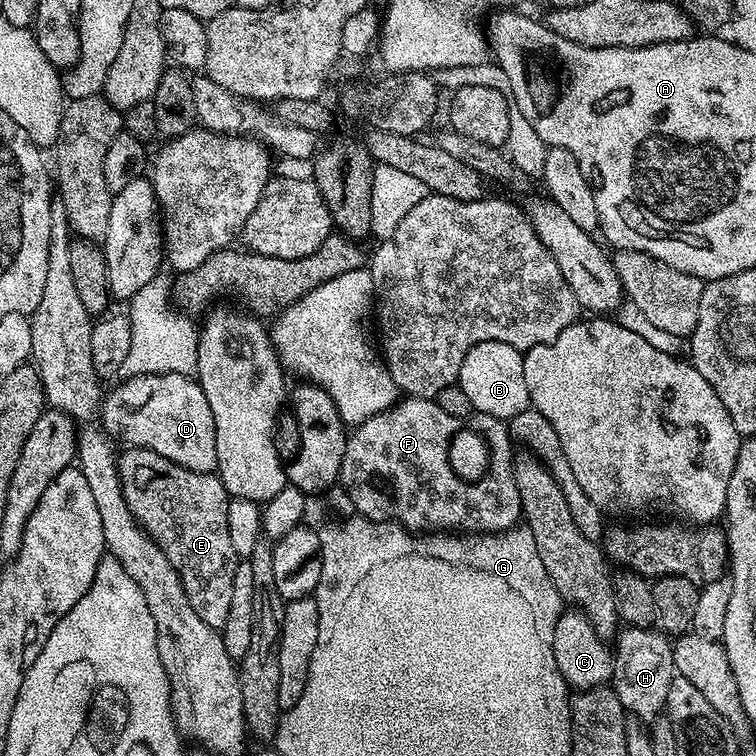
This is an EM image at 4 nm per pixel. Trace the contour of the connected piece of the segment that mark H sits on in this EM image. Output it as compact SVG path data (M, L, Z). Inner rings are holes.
M625 627L615 637L610 687L629 717L651 722L665 711L666 694L670 694L670 682L676 677L672 645L673 641L655 627Z

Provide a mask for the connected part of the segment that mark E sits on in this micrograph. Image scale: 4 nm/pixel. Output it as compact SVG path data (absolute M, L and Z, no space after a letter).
M131 446L125 447L117 455L116 465L130 512L146 530L146 534L150 534L150 538L158 542L162 554L170 558L170 566L178 570L182 586L186 590L186 598L190 598L190 606L194 606L198 618L202 618L206 626L217 630L223 629L226 618L230 618L230 593L234 591L232 583L238 557L234 554L234 545L230 542L230 529L226 524L230 497L219 475L186 470L186 466L170 462L170 458L154 454L154 450Z

